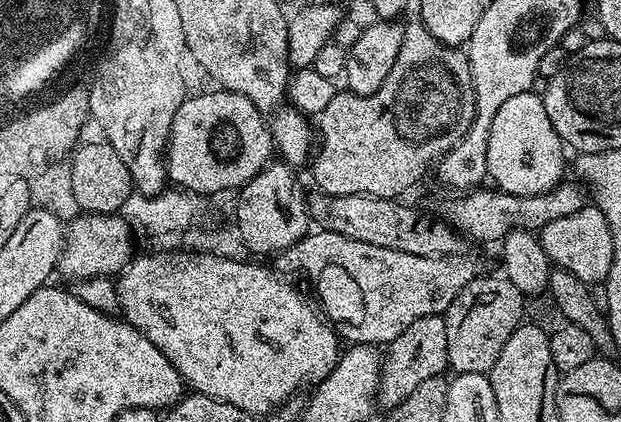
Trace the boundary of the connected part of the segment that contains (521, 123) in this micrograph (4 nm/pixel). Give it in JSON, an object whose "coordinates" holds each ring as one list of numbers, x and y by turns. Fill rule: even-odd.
{"coordinates":[[536,93,510,97,502,109,494,113,494,125,490,125,490,141,486,145,488,179,499,190,511,195,537,195,554,189,565,178,564,154,566,148,558,137,550,117,546,117,546,105]]}

